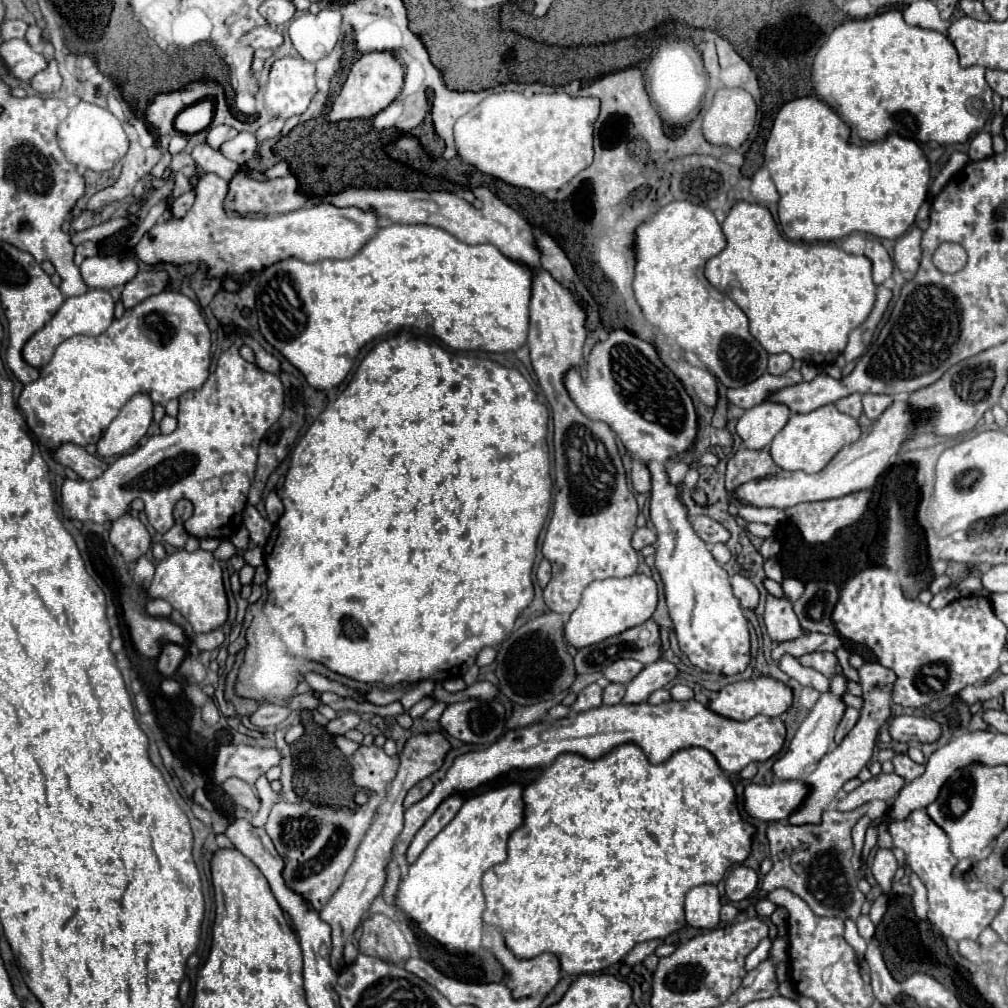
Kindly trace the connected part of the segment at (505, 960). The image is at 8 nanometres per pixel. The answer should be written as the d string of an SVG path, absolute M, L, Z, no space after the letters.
M491 929L493 939L493 953L501 961L503 969L507 971L505 983L513 991L513 997L545 997L557 983L561 975L559 959L551 953L543 953L535 959L517 959L503 943L499 931Z

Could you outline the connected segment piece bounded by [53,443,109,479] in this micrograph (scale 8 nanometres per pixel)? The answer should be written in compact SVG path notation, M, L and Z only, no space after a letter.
M65 443L61 445L55 453L53 453L55 461L59 461L61 465L71 467L81 479L95 479L101 477L103 471L109 467L107 461L101 461L95 455L89 455L83 447L73 445L73 443Z

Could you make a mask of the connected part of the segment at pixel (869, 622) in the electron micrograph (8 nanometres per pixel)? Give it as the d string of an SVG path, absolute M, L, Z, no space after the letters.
M869 567L849 579L831 615L839 635L867 645L877 661L897 675L893 683L893 703L921 707L941 697L951 697L977 681L987 681L999 669L999 655L1005 647L1007 627L995 617L987 597L959 597L943 609L931 609L917 599L905 599L899 579L885 567Z

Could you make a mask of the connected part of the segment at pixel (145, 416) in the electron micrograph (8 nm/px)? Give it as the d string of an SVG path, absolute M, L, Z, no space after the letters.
M139 393L131 397L121 413L111 421L103 437L97 441L97 453L101 457L115 457L133 449L147 433L153 419L153 403L149 395Z

